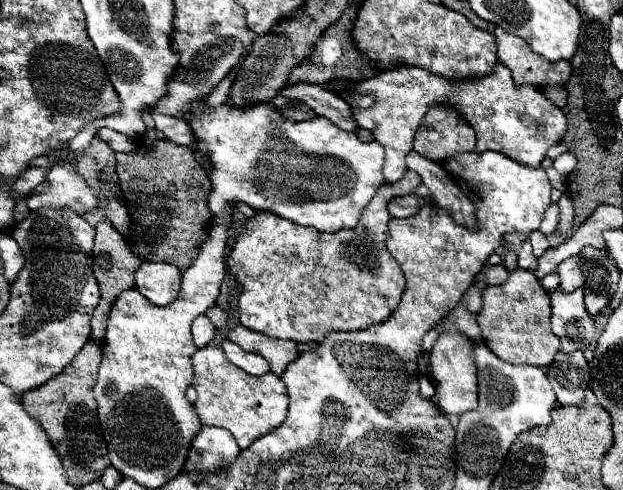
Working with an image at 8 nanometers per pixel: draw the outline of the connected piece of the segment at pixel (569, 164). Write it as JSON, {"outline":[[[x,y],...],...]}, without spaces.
{"outline":[[[563,153],[563,155],[559,155],[559,157],[553,161],[555,171],[561,173],[561,175],[569,175],[569,173],[575,169],[575,165],[577,165],[577,159],[573,157],[573,153]]]}

